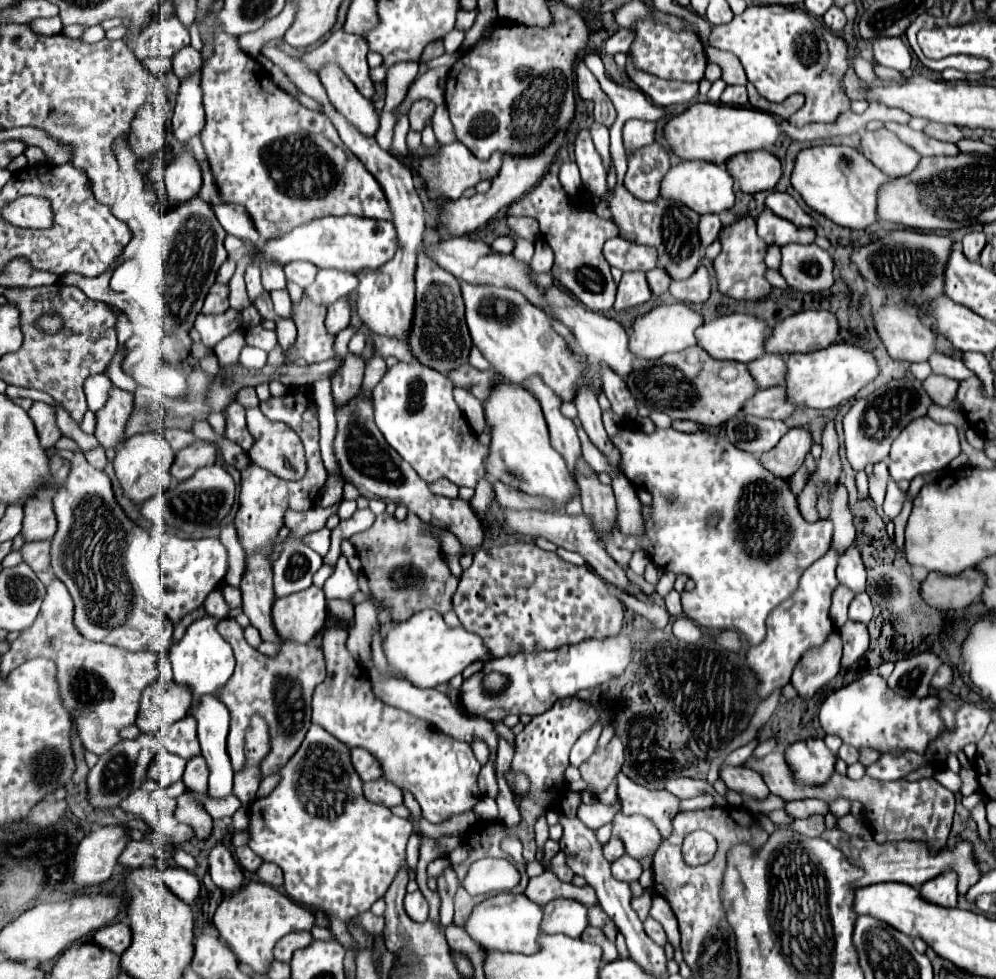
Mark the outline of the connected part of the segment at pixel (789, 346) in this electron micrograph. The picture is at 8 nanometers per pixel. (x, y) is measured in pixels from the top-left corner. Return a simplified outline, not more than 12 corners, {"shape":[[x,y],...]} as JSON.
{"shape":[[806,310],[774,326],[766,352],[822,350],[838,340],[828,310]]}

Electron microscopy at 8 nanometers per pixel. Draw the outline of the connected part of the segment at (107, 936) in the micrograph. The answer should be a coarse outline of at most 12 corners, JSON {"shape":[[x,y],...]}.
{"shape":[[110,924],[94,934],[102,948],[122,954],[130,946],[130,926]]}

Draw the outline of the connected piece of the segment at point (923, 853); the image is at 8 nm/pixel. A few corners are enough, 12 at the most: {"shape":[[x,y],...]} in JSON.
{"shape":[[826,830],[866,870],[858,888],[924,882],[954,870],[958,892],[980,880],[968,840],[932,852],[926,842],[882,842]]}

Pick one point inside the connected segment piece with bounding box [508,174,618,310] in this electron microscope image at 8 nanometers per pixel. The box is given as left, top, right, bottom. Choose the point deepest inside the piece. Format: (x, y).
(576, 239)

